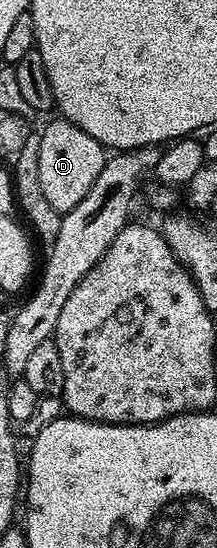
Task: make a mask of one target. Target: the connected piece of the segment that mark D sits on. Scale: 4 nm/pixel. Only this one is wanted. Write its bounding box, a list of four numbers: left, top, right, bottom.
[39,117,107,212]

